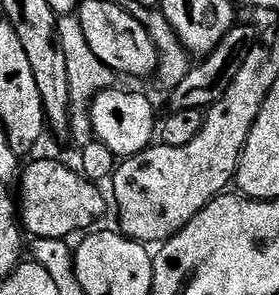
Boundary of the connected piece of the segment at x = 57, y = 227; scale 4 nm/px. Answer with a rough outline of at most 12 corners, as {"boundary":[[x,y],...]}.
{"boundary":[[26,163],[17,213],[31,238],[67,240],[109,210],[78,169]]}

